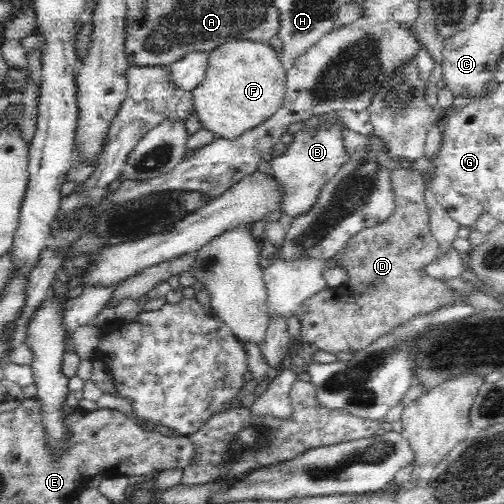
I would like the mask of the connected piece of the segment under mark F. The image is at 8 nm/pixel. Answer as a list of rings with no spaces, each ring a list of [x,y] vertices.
[[[230,39],[207,53],[205,76],[192,93],[194,113],[202,127],[218,137],[237,137],[269,119],[285,97],[286,73],[268,42]]]

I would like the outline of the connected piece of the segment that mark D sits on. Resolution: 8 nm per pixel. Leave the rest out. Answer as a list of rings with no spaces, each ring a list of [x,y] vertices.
[[[404,166],[394,169],[390,174],[392,190],[396,197],[396,208],[386,222],[372,228],[364,228],[350,240],[338,252],[340,267],[350,273],[350,280],[336,286],[326,287],[314,296],[306,298],[295,310],[300,319],[300,337],[302,343],[314,345],[316,350],[337,355],[338,352],[350,352],[355,354],[373,344],[380,336],[384,336],[394,325],[409,319],[416,313],[423,313],[438,308],[440,305],[451,303],[457,295],[443,280],[434,280],[423,276],[420,269],[424,265],[438,260],[444,251],[452,247],[453,241],[458,235],[459,224],[446,214],[437,201],[430,202],[430,206],[423,201],[423,178],[414,171],[414,167]]]

